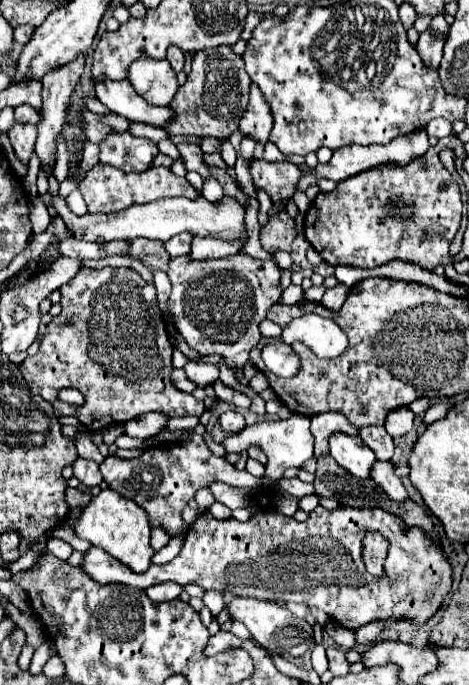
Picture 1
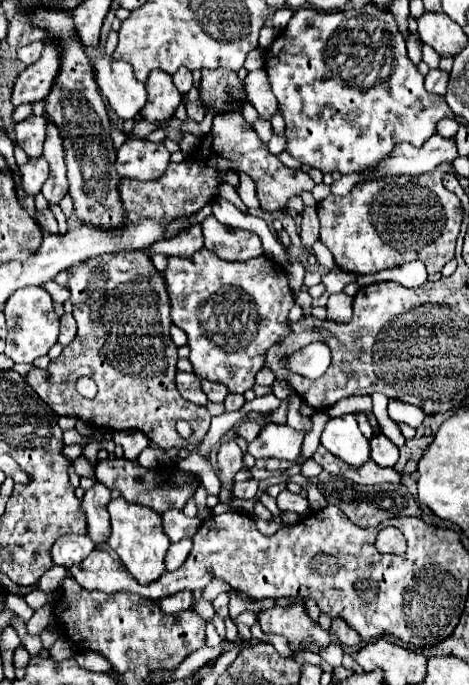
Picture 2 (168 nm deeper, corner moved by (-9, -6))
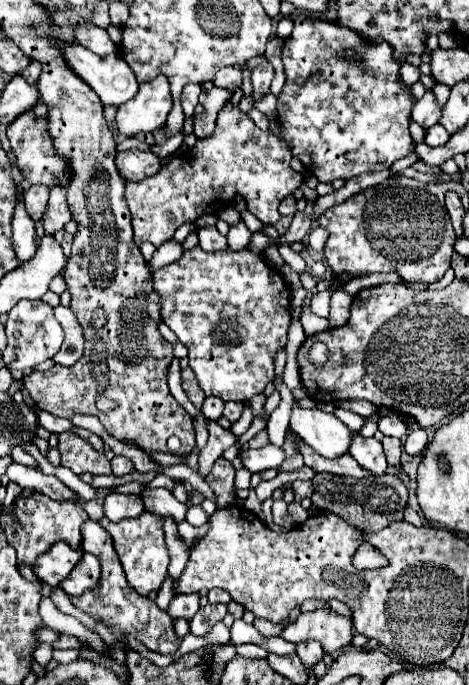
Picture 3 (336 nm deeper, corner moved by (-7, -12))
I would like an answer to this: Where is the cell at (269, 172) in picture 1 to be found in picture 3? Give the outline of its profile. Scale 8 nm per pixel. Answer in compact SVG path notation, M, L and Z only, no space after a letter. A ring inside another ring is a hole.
M225 102L213 136L197 140L191 150L173 158L147 180L125 184L135 242L161 246L173 238L181 224L195 222L201 214L215 214L235 196L241 196L247 210L263 224L275 224L279 220L279 202L303 184L303 176L291 168L291 158L293 154L285 140L259 130L237 104Z

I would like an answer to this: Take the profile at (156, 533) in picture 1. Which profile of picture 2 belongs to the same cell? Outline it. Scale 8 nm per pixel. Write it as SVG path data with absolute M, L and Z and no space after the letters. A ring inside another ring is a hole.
M167 510L163 514L163 530L171 542L193 538L199 526L201 526L199 518L187 518L181 510Z

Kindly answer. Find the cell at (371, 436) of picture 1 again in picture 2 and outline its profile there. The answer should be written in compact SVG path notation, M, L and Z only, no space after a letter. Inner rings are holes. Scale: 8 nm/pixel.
M383 434L373 436L371 440L371 458L379 466L395 466L399 460L399 448Z

